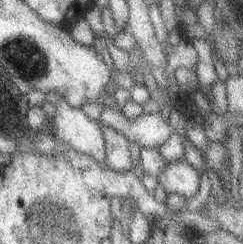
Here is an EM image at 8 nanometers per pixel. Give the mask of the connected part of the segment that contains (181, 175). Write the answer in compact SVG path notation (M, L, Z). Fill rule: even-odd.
M183 160L165 163L159 172L157 184L165 194L173 193L189 201L199 189L199 173Z

